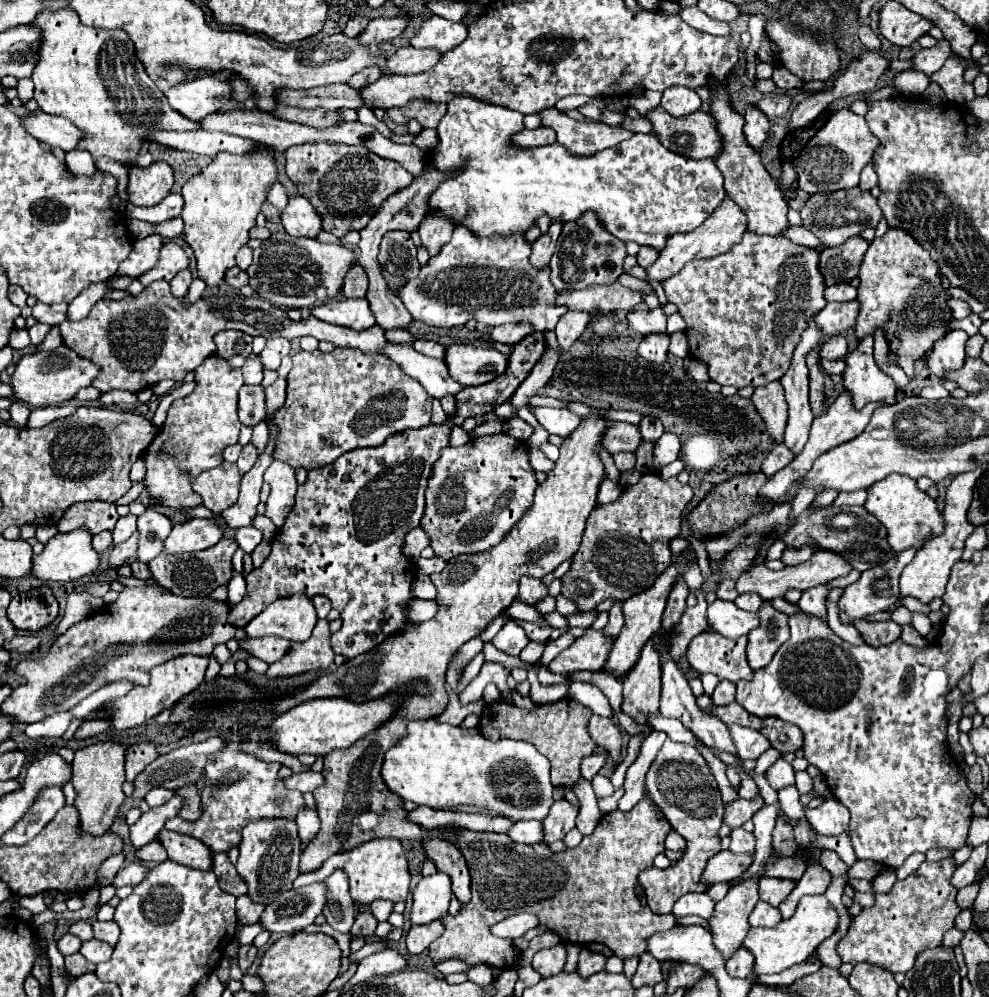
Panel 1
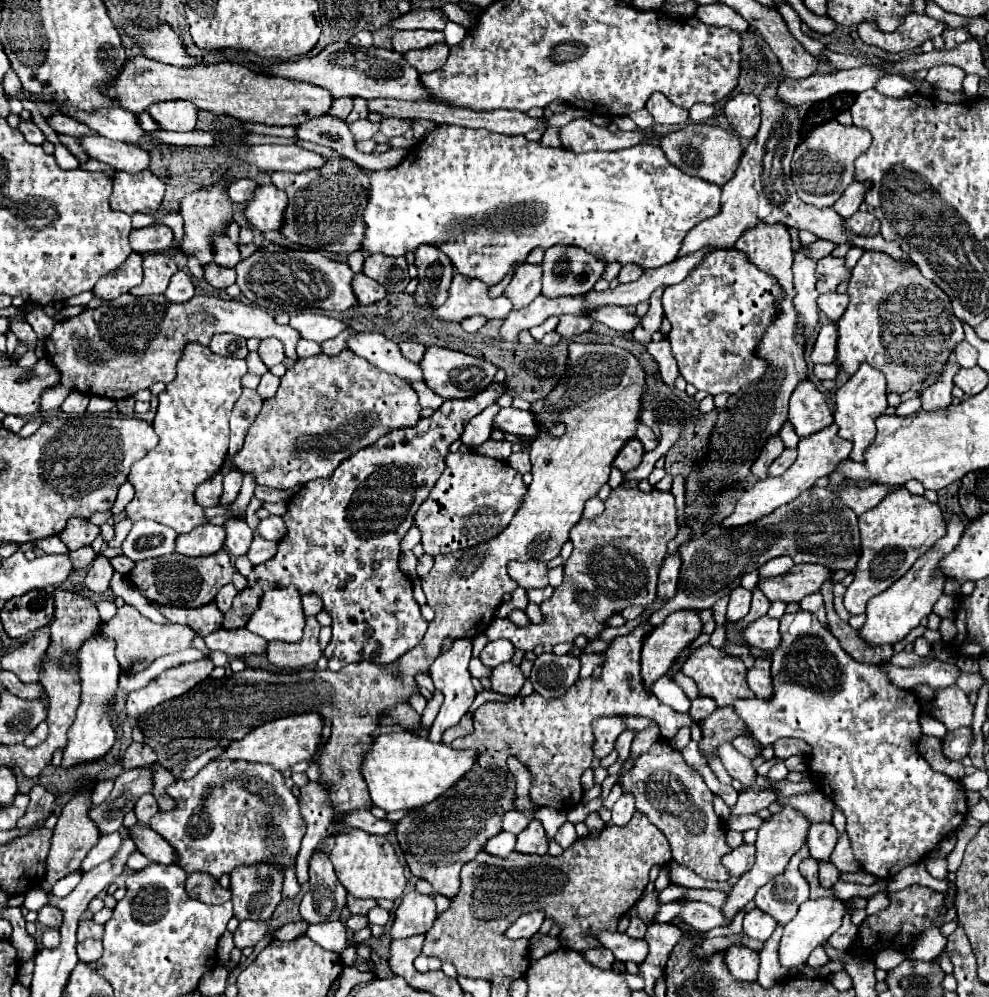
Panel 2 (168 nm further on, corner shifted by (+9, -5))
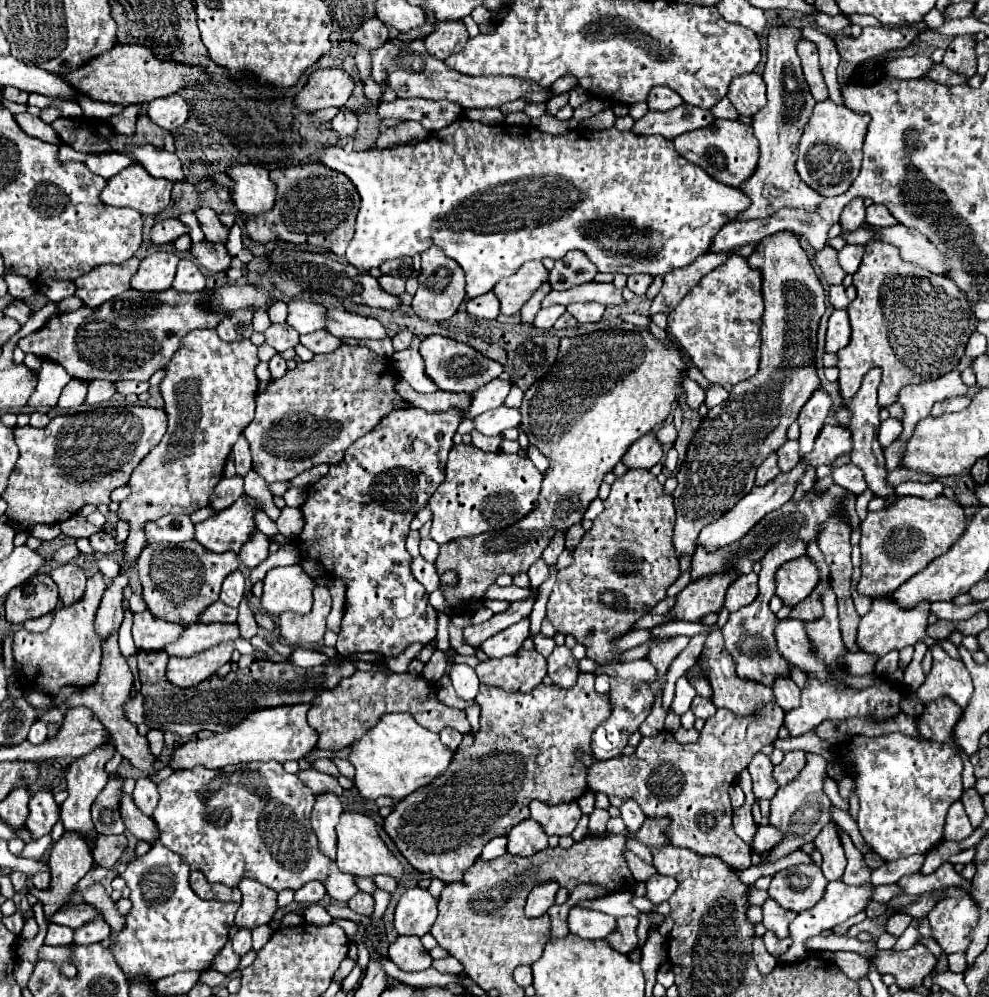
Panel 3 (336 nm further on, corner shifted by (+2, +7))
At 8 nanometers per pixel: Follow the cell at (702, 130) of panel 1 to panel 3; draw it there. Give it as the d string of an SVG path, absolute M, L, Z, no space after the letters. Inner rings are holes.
M714 120L706 128L698 128L694 132L684 132L674 138L676 152L684 156L688 162L704 168L712 178L724 182L728 186L738 188L750 172L754 172L758 162L758 140L752 134L752 126L742 120Z

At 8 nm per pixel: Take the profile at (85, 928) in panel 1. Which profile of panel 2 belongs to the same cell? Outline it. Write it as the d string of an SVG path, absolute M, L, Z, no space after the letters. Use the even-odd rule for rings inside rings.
M45 904L45 906L37 912L37 916L39 916L37 920L43 922L45 926L49 926L49 928L59 928L61 922L63 922L63 914L61 914L61 910L55 908L55 906L51 906L51 904Z

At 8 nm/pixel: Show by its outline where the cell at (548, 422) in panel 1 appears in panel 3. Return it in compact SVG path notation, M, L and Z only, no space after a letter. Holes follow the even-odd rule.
M504 404L498 408L492 408L480 416L476 416L476 430L486 434L486 436L494 436L500 434L508 428L514 428L520 424L520 408L506 408Z

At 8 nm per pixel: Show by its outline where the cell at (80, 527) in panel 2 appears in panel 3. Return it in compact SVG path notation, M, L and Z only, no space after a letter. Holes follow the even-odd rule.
M104 530L98 534L92 534L88 540L90 540L90 546L94 548L94 552L100 552L100 554L122 552L122 548L124 548L124 542L118 542L114 536L106 534Z

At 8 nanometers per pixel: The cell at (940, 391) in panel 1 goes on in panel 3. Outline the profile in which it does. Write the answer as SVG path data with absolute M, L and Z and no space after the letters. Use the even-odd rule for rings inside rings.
M890 416L888 420L884 420L884 422L880 424L878 440L880 440L880 444L886 448L886 446L890 446L900 434L902 434L902 420Z

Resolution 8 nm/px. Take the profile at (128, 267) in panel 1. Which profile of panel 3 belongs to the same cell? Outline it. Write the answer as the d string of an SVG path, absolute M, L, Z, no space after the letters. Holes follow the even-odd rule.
M134 256L122 264L102 264L90 270L82 280L76 280L76 296L84 300L86 306L94 308L104 304L106 300L126 292L130 288L130 280L136 274L140 260Z

